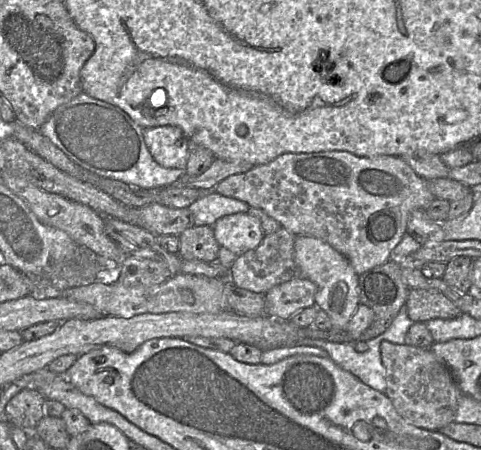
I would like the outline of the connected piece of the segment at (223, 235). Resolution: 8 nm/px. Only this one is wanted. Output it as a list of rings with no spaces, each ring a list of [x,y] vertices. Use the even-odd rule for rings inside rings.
[[[247,213],[221,217],[212,229],[219,245],[237,256],[255,249],[265,236],[260,221]]]

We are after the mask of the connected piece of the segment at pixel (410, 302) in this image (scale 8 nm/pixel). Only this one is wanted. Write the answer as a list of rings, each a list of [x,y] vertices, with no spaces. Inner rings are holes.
[[[410,289],[405,307],[414,323],[425,323],[437,318],[453,319],[462,314],[461,310],[443,294],[424,289]]]

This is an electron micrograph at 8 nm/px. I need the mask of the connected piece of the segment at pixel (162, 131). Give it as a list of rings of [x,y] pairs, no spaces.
[[[155,126],[143,129],[145,144],[153,159],[162,167],[185,169],[189,139],[180,127]]]

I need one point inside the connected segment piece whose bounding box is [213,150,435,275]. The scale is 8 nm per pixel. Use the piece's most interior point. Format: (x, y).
(360, 206)

